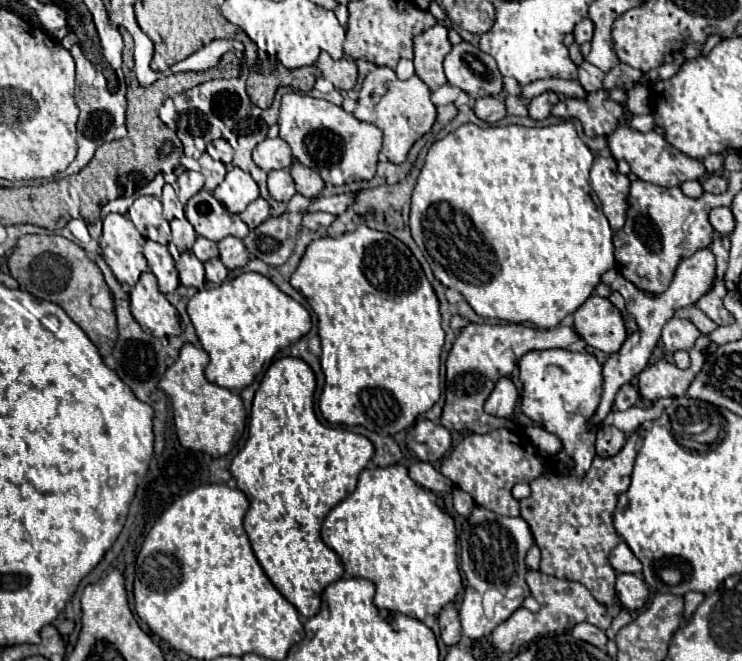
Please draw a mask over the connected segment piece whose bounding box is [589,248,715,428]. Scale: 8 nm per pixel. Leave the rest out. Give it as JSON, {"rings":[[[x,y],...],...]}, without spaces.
{"rings":[[[705,248],[705,250],[697,250],[693,256],[689,258],[683,258],[675,270],[675,276],[673,276],[673,282],[671,286],[661,292],[661,294],[645,294],[643,290],[639,290],[635,284],[631,284],[629,280],[625,280],[615,268],[609,270],[601,280],[607,282],[613,290],[617,290],[623,298],[625,298],[625,304],[627,304],[627,312],[629,316],[635,320],[635,326],[637,330],[631,332],[631,336],[625,340],[625,344],[621,346],[621,350],[617,354],[611,354],[605,364],[603,364],[603,378],[605,378],[605,384],[603,384],[603,398],[601,398],[601,404],[597,408],[597,412],[593,414],[593,418],[589,420],[589,426],[591,428],[597,428],[603,424],[605,416],[611,412],[611,406],[613,406],[613,398],[617,394],[617,390],[623,386],[623,384],[629,384],[649,362],[655,346],[659,344],[659,338],[661,338],[661,328],[665,326],[667,320],[673,318],[673,314],[679,310],[679,308],[685,308],[689,304],[695,304],[705,292],[709,292],[711,284],[713,284],[713,278],[715,278],[715,258],[713,254]]]}

